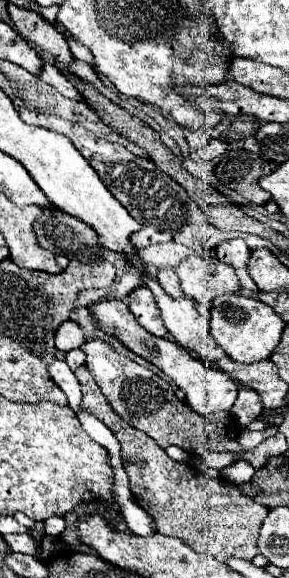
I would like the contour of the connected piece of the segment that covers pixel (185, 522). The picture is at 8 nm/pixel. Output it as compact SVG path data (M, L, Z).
M85 366L77 368L75 376L83 388L81 408L97 416L105 426L109 426L109 430L121 442L121 458L123 468L131 480L131 494L137 500L137 504L153 516L155 530L163 536L179 538L193 550L211 554L221 562L225 562L231 556L253 560L259 554L259 526L269 510L253 502L249 496L241 494L241 490L233 482L213 480L205 474L199 474L189 464L171 460L167 452L153 442L153 438L135 430L115 414L115 410L109 406L107 398L103 396L103 392L99 390L97 382Z

